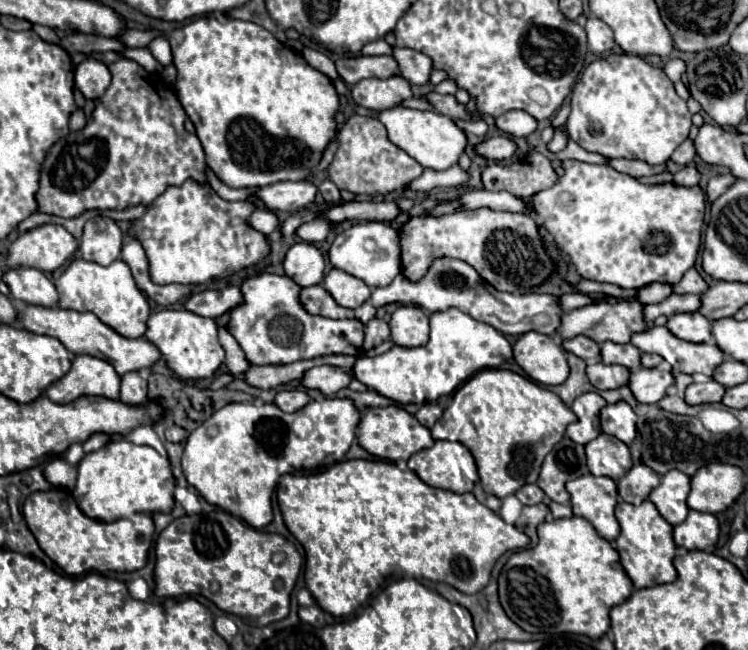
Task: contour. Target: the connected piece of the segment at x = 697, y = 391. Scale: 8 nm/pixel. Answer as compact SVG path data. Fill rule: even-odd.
M708 380L704 384L690 384L684 392L684 400L690 406L698 406L698 404L716 404L722 400L724 396L724 386L720 386L714 380Z

